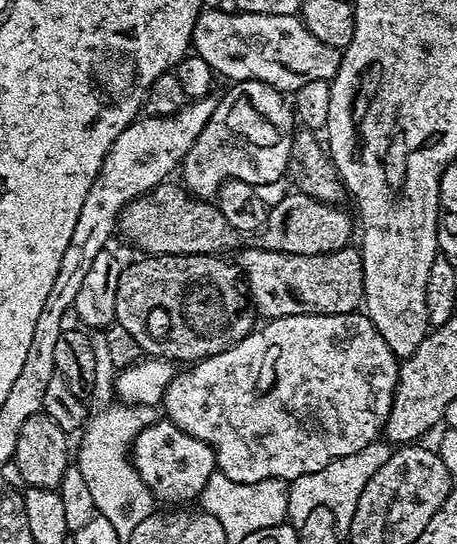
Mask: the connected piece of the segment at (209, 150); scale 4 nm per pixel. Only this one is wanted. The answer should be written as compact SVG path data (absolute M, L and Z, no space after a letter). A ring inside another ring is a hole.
M265 83L255 84L251 90L252 96L248 103L217 102L211 123L206 125L206 129L202 129L198 141L186 153L182 164L183 186L205 201L211 200L230 179L252 183L257 187L279 183L289 174L292 138L298 123L293 108L280 107L285 96L273 87L267 87ZM271 111L272 116L267 119L264 115Z

